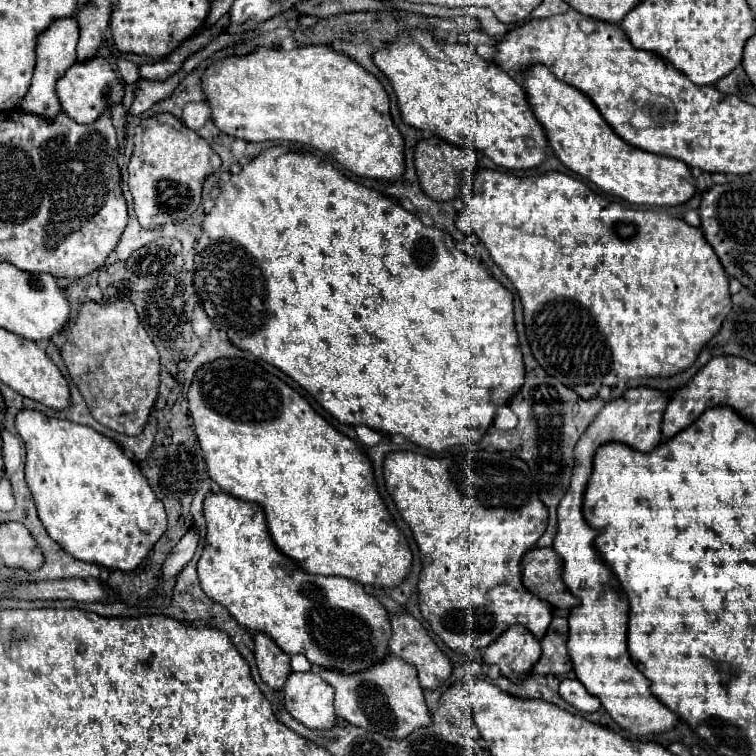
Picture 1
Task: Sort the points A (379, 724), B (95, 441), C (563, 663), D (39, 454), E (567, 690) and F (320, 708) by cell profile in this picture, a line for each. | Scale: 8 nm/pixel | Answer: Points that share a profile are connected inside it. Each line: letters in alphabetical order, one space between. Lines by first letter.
A
B D
C
E
F

